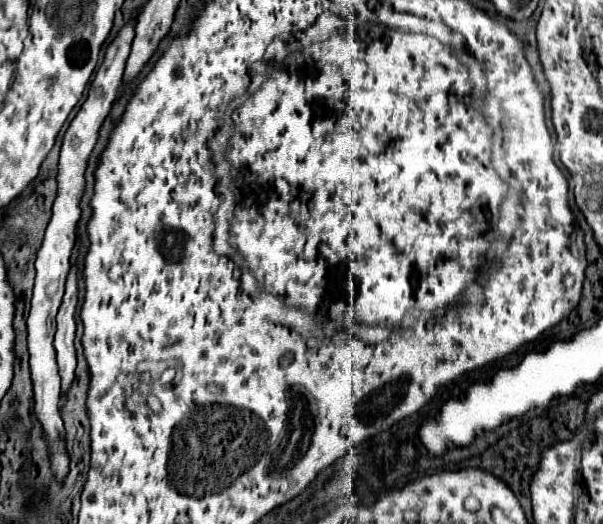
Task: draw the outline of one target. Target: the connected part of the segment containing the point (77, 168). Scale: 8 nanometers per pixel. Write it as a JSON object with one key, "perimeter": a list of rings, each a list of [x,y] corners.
{"perimeter":[[[132,21],[130,25],[126,25],[118,37],[110,43],[110,47],[106,49],[106,59],[102,63],[102,67],[98,69],[90,91],[88,91],[88,99],[84,101],[82,109],[78,111],[78,115],[72,119],[72,123],[68,125],[66,133],[64,133],[64,143],[62,143],[62,151],[60,151],[60,161],[58,161],[58,197],[54,201],[52,207],[52,219],[48,223],[46,229],[46,237],[44,243],[38,251],[38,259],[36,259],[36,285],[34,285],[34,297],[32,297],[32,309],[28,315],[28,349],[30,349],[30,371],[32,371],[32,379],[34,379],[34,399],[36,399],[36,415],[46,431],[46,437],[50,441],[50,463],[52,463],[52,471],[56,473],[56,479],[62,481],[62,477],[66,477],[68,473],[68,453],[64,449],[64,423],[60,419],[58,413],[58,399],[60,399],[60,375],[58,375],[58,365],[56,365],[56,349],[52,345],[54,341],[54,333],[56,333],[56,313],[58,307],[62,303],[62,295],[64,295],[64,283],[66,283],[66,273],[70,269],[70,253],[74,247],[74,239],[76,239],[76,223],[80,219],[80,201],[84,195],[84,187],[86,187],[86,179],[84,179],[84,171],[88,165],[88,157],[98,141],[98,131],[106,119],[106,115],[110,113],[112,101],[118,95],[118,89],[122,85],[122,73],[124,73],[124,65],[126,65],[126,57],[130,55],[130,47],[132,47],[132,39],[134,39],[134,27],[136,21]]]}

